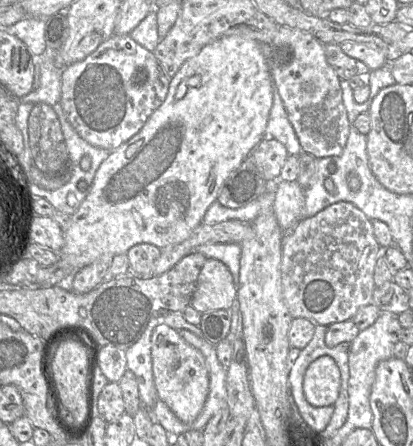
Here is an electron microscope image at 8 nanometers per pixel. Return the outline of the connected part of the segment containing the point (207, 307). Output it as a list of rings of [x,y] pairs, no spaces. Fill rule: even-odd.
[[[207,258],[196,281],[191,305],[203,314],[229,310],[237,297],[233,276],[228,267],[214,258]]]

